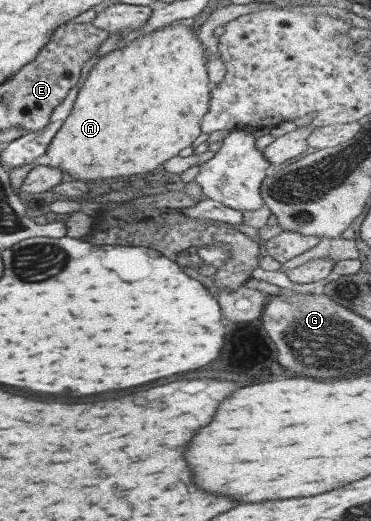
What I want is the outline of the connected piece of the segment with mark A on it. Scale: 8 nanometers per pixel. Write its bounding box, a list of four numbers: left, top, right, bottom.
[45,26,211,183]

